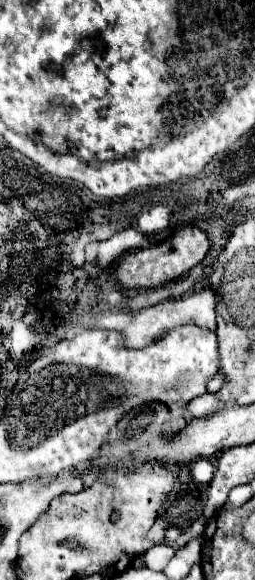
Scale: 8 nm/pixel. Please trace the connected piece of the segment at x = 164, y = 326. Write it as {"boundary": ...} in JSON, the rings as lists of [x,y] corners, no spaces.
{"boundary":[[[198,291],[198,293],[192,293],[192,295],[182,297],[178,301],[162,301],[162,303],[156,303],[152,307],[144,307],[144,309],[134,313],[134,319],[126,327],[120,329],[120,335],[124,339],[124,347],[130,347],[130,349],[144,347],[148,343],[154,343],[162,335],[166,335],[170,329],[186,325],[186,323],[216,331],[218,325],[216,325],[216,319],[214,319],[216,317],[214,305],[216,305],[216,299],[214,299],[212,291]]]}

